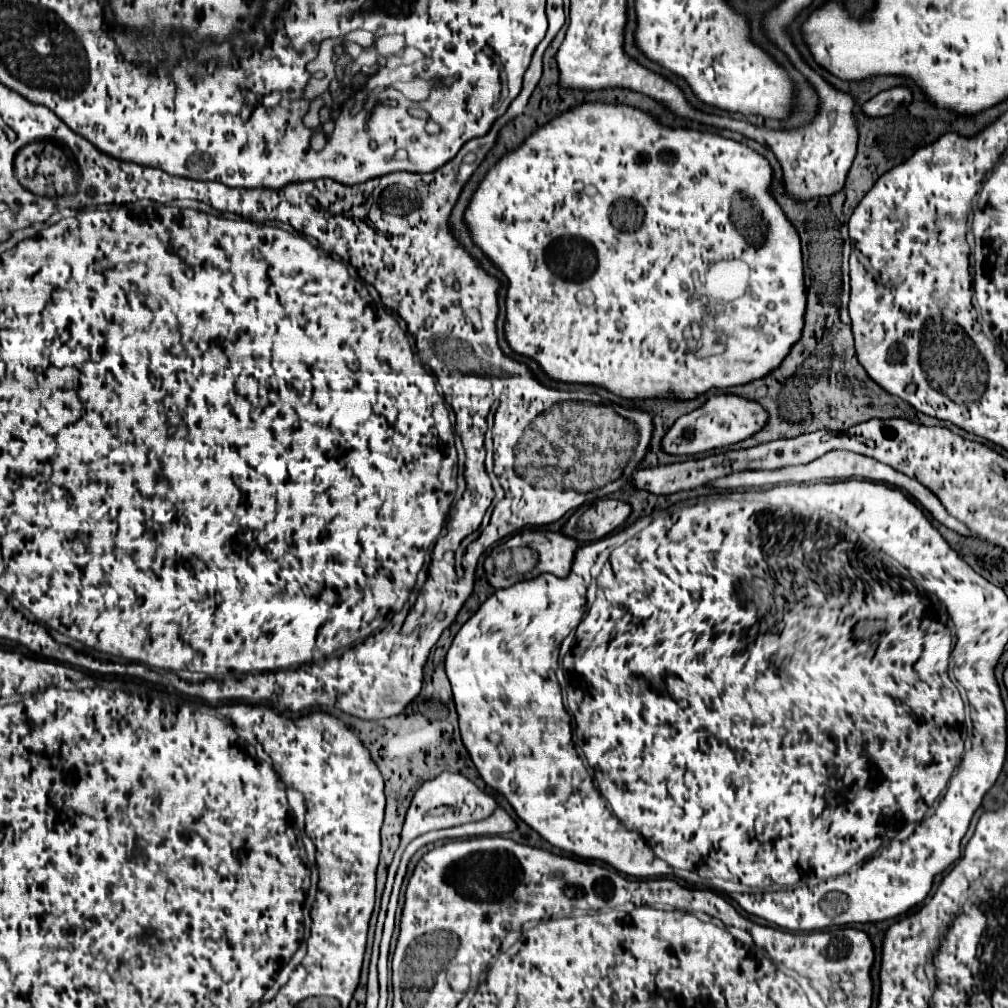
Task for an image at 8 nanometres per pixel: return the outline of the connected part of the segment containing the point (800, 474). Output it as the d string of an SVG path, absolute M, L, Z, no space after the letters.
M831 450L827 454L823 454L821 458L809 462L809 464L799 464L799 466L785 466L785 468L775 468L775 470L747 470L743 474L731 474L727 478L719 478L719 482L709 482L707 486L711 488L721 488L721 490L735 490L735 488L747 488L747 486L757 486L757 488L763 488L763 486L777 486L777 484L801 484L801 482L821 482L821 480L847 480L847 478L867 478L867 480L875 480L875 482L885 482L885 484L891 484L891 486L897 486L897 488L903 488L907 490L915 500L921 502L923 508L927 508L931 512L931 516L947 526L949 530L955 530L957 534L963 534L965 538L971 538L971 530L967 530L967 526L963 526L963 522L959 522L957 518L951 518L951 514L947 514L945 506L939 502L939 498L927 490L921 482L893 470L891 466L885 466L883 462L877 462L875 458L867 458L863 454L855 454L855 452L849 452L849 450Z

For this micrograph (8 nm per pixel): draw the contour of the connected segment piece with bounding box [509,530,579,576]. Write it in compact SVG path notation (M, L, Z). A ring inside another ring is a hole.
M523 530L515 538L511 538L509 544L525 544L537 552L537 564L533 568L533 576L539 576L543 572L555 576L567 576L571 570L573 554L579 548L577 540L547 530Z

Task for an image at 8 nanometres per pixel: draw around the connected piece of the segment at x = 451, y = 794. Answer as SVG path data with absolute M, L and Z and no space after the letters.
M441 772L437 778L431 778L427 782L423 782L423 786L419 786L419 790L413 794L411 798L411 806L407 810L407 816L405 816L405 824L403 824L403 830L401 830L401 842L399 842L399 848L393 856L393 862L389 866L389 876L387 876L387 884L385 884L385 890L383 890L383 898L381 898L381 910L379 910L379 918L377 918L377 930L375 930L375 938L379 938L379 928L383 926L383 920L385 920L385 910L387 910L387 902L389 902L389 894L391 894L391 884L393 884L393 878L395 878L395 870L399 866L399 860L401 860L401 854L405 850L405 846L425 834L425 832L431 832L431 830L441 830L441 828L453 828L453 826L461 826L461 824L467 824L467 822L475 822L475 820L483 820L491 814L491 810L495 810L497 804L495 800L485 794L483 790L479 790L469 778L461 776L461 774L453 774L453 772Z

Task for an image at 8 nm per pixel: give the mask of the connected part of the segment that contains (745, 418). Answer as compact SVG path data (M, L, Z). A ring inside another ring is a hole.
M713 396L705 402L705 406L681 416L671 430L667 430L667 434L663 436L661 442L661 450L665 454L683 454L683 456L691 456L691 454L699 454L699 452L707 452L713 448L721 448L721 446L731 446L747 436L753 436L755 432L759 432L767 422L767 412L763 410L763 406L759 402L753 400L745 400L739 396Z

